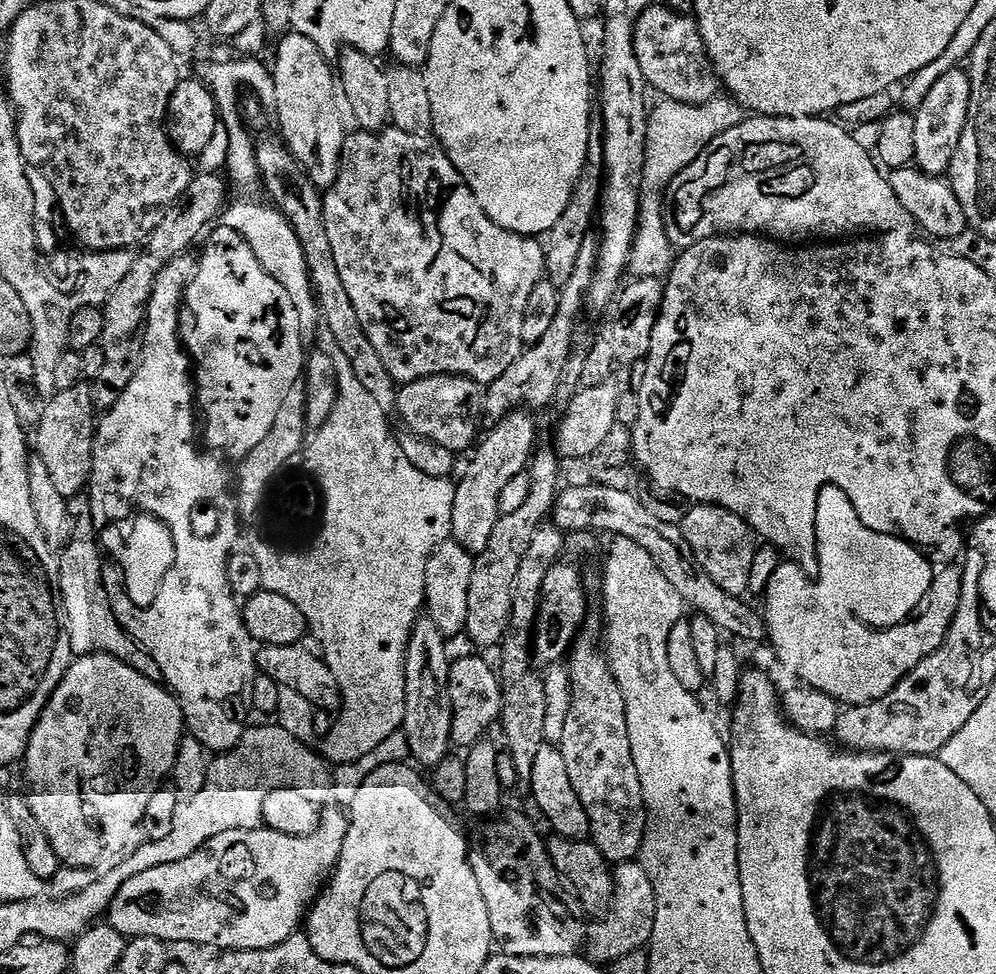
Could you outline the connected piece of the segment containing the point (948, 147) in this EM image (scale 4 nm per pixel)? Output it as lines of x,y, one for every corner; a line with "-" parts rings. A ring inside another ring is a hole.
952,68
944,72
928,88
920,109
915,109
915,165
920,171
944,172
951,169
954,154
961,144
961,135
966,130
970,98
972,97
972,77
967,71

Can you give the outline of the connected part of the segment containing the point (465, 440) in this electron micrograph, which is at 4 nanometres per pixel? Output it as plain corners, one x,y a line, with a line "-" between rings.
427,376
403,385
399,391
396,396
396,412
401,422
412,431
409,433
413,437
428,439
455,454
467,453
477,443
481,435
480,420
485,419
486,392
481,385
464,376

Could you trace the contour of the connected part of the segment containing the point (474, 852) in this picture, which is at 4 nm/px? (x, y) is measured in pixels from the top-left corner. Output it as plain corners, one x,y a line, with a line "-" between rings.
524,816
498,819
488,818
477,823
480,825
468,836
468,861
478,878
482,898
486,898
493,941
505,956
554,958
577,955
585,947
590,924
576,893
561,880
558,870
552,865
545,837
540,837
539,830

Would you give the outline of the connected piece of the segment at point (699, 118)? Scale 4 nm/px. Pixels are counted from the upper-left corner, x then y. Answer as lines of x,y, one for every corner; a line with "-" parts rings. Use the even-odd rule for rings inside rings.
724,96
706,104
686,100
678,103
667,98
659,102
656,108
654,106
651,109
646,126
646,170
640,191
640,224
636,228
630,261
631,271
637,277
664,278
672,270
674,249
670,234
666,232
664,196
661,193
672,183
673,178
686,170
686,166
693,164
708,150
714,138
726,134
726,130
733,128
744,114
740,104

